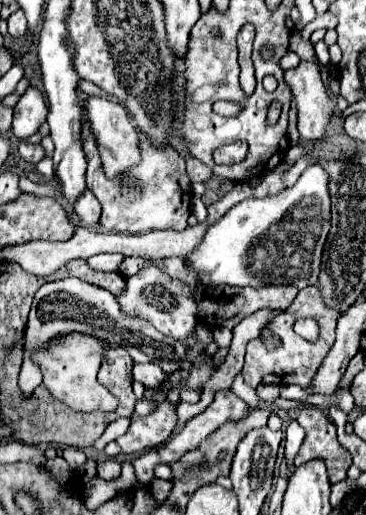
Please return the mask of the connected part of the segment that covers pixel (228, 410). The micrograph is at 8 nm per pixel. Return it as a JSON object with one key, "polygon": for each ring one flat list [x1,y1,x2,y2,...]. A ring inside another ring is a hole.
{"polygon":[[219,391,219,393,215,395,213,403,211,403,203,413,199,413,199,415,195,415,193,419,187,421,187,425,183,427,183,431,179,431,177,435,169,437,169,441,165,441,165,443,159,445,157,449,151,449,151,451,145,451,143,455,133,457,131,465,133,465,133,469,135,469,135,477,137,477,137,481,141,481,141,483,147,485,147,483,153,479,153,469,155,469,155,465,159,465,159,463,167,463,167,465,169,465,169,463,177,461,183,453,187,453,187,451,191,451,191,449,199,447,199,443,201,443,203,439,207,439,215,429,219,429,225,421,229,421,229,419,237,421,237,419,245,417,247,413,249,413,247,403,241,401,235,393,231,393,231,391]]}

